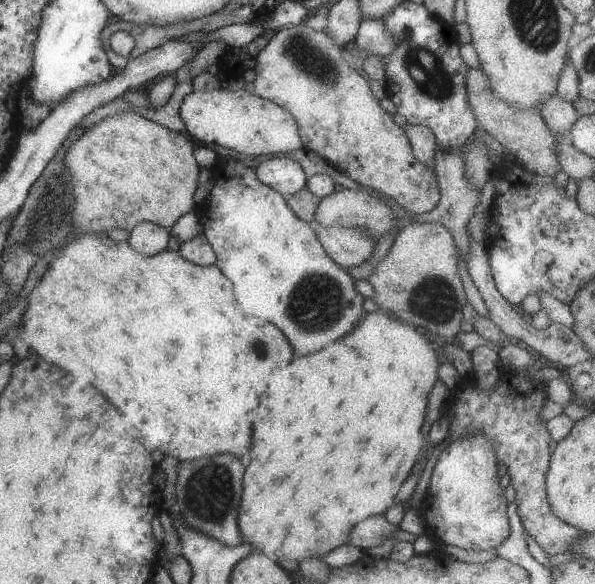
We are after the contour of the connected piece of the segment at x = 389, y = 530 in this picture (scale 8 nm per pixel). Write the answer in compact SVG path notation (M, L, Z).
M384 514L374 515L372 518L366 518L364 522L356 524L346 543L366 550L366 548L382 544L386 538L392 538L392 534L398 529L400 529L399 525L390 524Z

